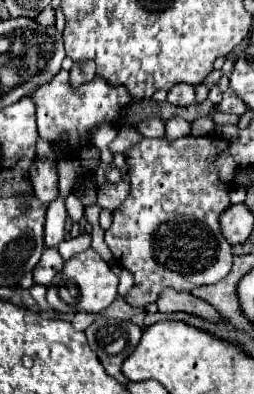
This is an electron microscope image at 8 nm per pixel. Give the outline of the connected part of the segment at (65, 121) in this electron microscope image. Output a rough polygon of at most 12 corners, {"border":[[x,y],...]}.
{"border":[[68,71],[42,85],[38,133],[76,153],[90,127],[118,119],[124,87],[96,77],[72,89]]}

